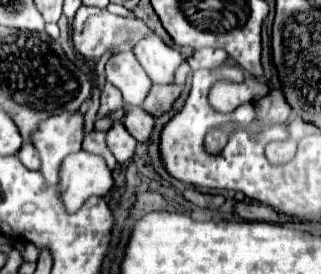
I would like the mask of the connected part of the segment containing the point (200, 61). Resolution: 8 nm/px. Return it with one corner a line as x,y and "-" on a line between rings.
199,49
187,57
187,63
191,65
191,69
201,69
201,67
215,69
225,65
225,61
227,61
227,53
223,49

